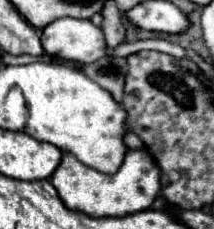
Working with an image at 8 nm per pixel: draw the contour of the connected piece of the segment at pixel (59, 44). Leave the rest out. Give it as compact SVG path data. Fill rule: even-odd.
M60 18L46 26L42 32L42 46L46 46L46 52L52 56L80 64L96 62L108 52L102 30L90 20L78 18Z

